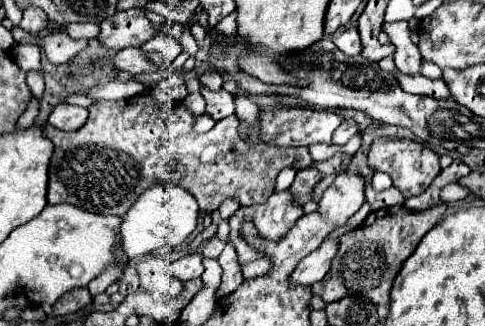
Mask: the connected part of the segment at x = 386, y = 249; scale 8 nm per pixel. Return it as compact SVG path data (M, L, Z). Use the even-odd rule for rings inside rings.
M445 204L413 212L405 206L391 206L377 212L371 212L365 222L365 226L355 228L353 232L341 236L339 240L339 252L333 258L331 270L321 282L313 284L313 294L323 298L325 302L335 302L351 294L359 294L375 302L377 308L389 308L389 292L393 286L395 276L399 274L403 262L413 254L421 238L435 226L439 220L443 220Z

